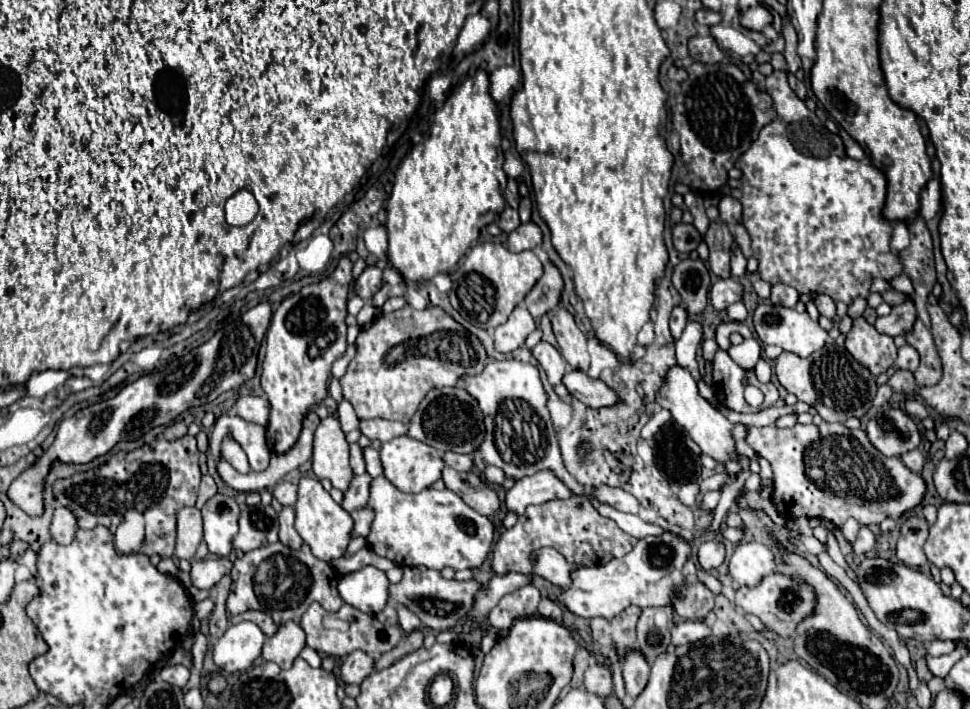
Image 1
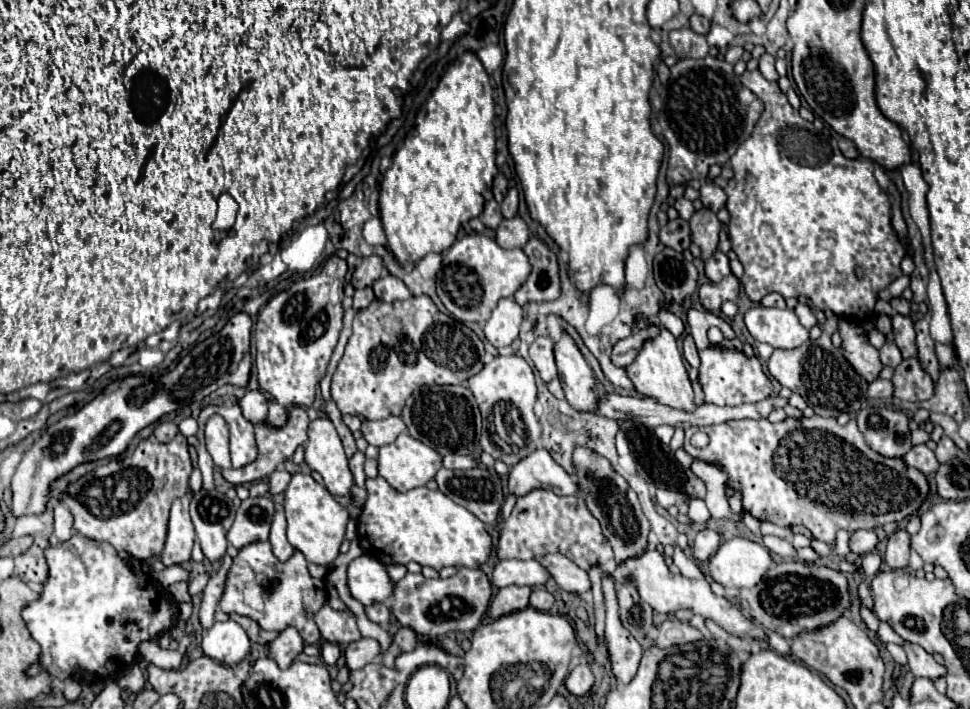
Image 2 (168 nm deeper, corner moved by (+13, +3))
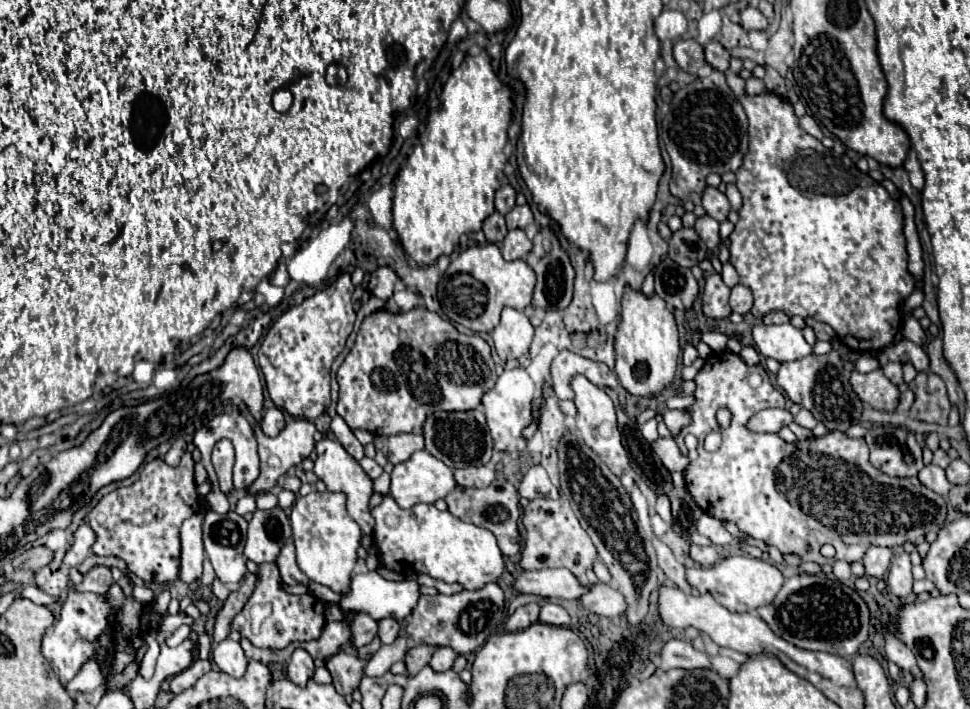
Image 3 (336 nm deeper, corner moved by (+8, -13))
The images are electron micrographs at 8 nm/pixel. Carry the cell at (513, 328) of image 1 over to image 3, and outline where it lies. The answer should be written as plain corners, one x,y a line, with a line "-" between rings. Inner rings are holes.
503,308
501,324
491,332
495,350
503,360
517,360
527,354
533,340
533,324
515,308

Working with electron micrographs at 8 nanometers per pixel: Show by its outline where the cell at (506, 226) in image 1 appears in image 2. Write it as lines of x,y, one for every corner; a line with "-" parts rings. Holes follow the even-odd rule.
490,200
490,202
486,202
486,206
484,206
484,212
480,214
480,220
482,220
482,224
486,226
486,228
498,228
498,224
502,222
502,212
500,212
500,206
498,206
498,202
496,200

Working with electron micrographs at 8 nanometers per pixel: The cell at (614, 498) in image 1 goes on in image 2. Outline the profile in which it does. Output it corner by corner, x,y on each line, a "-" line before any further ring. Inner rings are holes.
538,448
520,460
508,474
508,490
516,498
526,496
534,488
558,490
564,496
578,496
578,482
544,450

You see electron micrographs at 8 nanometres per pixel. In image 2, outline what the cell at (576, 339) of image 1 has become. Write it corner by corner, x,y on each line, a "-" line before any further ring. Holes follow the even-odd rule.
562,330
562,336
554,346
554,356
558,366
558,378
566,392
566,400
576,410
596,412
598,386
594,382
594,374
566,330

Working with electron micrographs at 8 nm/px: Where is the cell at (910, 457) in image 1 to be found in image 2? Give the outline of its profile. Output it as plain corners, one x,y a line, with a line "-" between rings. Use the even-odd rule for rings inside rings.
920,444
920,446
912,446
910,452
906,456
902,456
902,460
912,466
912,468
918,468
920,472
924,474
934,474
940,466
940,462
936,460
934,452
926,446
926,444

